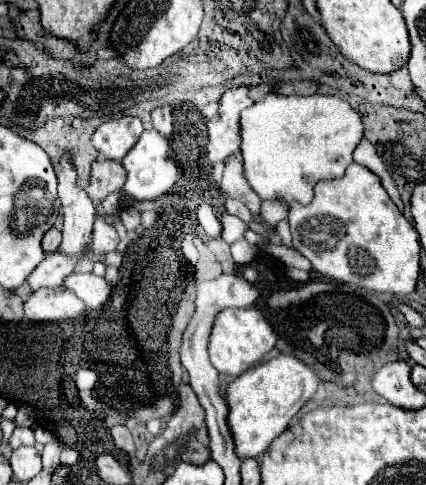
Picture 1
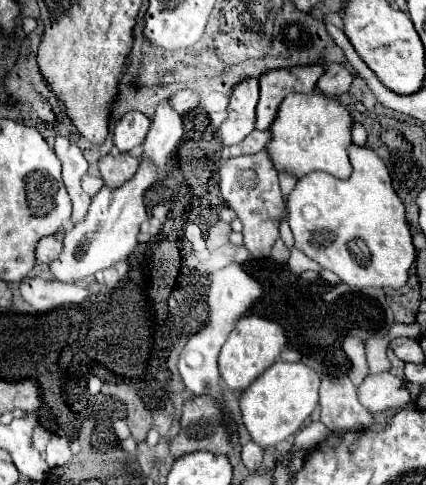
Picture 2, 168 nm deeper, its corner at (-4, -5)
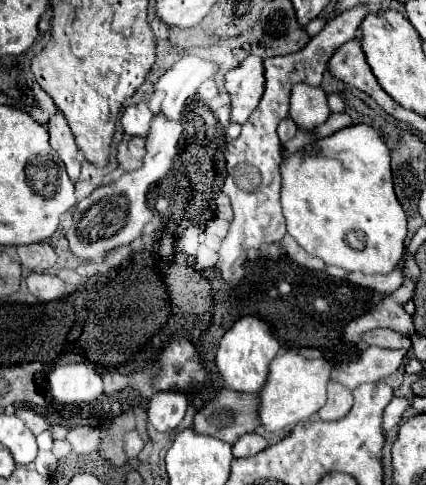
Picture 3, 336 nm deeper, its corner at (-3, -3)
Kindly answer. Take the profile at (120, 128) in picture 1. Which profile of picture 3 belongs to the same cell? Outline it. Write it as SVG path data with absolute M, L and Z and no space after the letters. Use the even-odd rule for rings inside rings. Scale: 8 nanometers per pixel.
M137 103L137 105L129 105L129 107L123 111L121 125L123 125L123 131L125 131L127 135L147 137L151 119L153 119L151 109L149 109L145 103Z

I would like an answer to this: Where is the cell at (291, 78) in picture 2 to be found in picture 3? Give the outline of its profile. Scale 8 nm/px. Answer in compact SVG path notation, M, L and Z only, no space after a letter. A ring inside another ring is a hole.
M365 3L355 5L353 9L343 11L339 17L329 21L323 31L313 37L301 51L281 55L281 57L269 57L265 59L265 95L259 103L259 107L253 111L251 119L243 123L243 131L237 139L229 141L225 149L227 159L227 179L223 185L223 193L231 199L231 207L235 213L235 219L231 221L229 233L221 243L219 261L215 267L219 267L221 275L227 283L239 283L245 277L243 263L247 259L247 251L250 248L258 248L263 243L279 243L283 239L285 231L285 217L281 213L279 203L279 191L281 191L281 177L279 177L279 163L283 145L277 137L277 125L281 119L289 115L289 95L291 87L295 83L309 83L317 87L323 79L323 71L335 53L337 47L341 47L345 41L357 37L361 21L369 15L371 7Z

